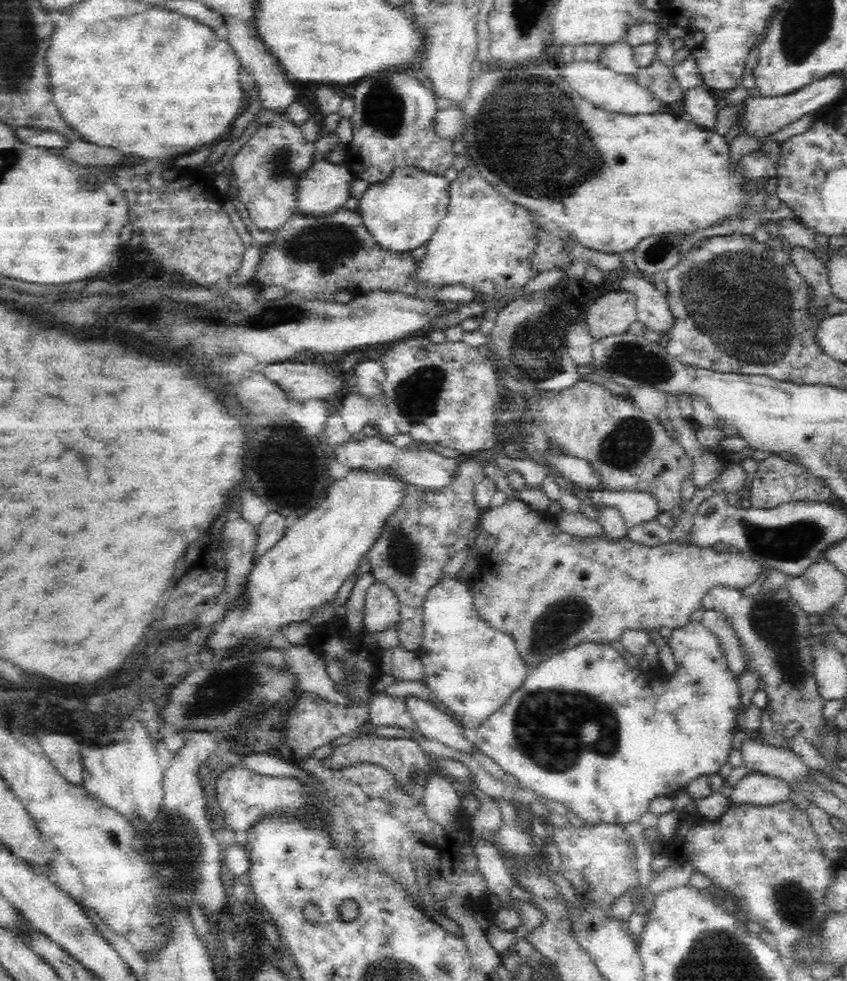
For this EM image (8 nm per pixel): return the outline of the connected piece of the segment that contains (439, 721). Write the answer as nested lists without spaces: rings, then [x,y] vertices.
[[[406,694],[399,698],[399,701],[404,712],[410,716],[410,719],[428,739],[458,750],[470,751],[472,742],[466,740],[465,734],[458,728],[458,725],[438,707],[414,694]]]

